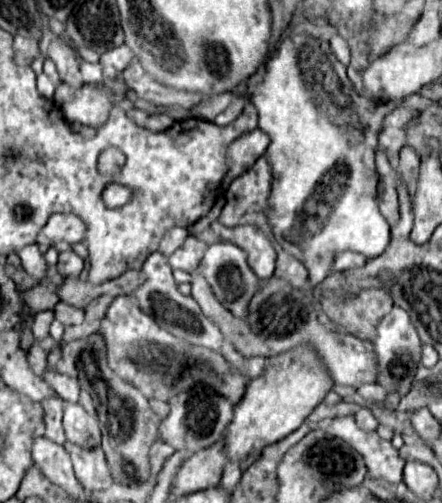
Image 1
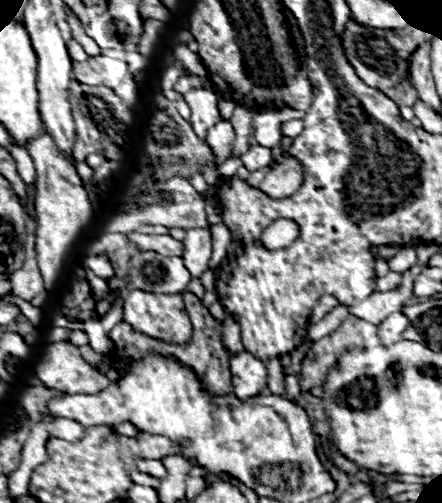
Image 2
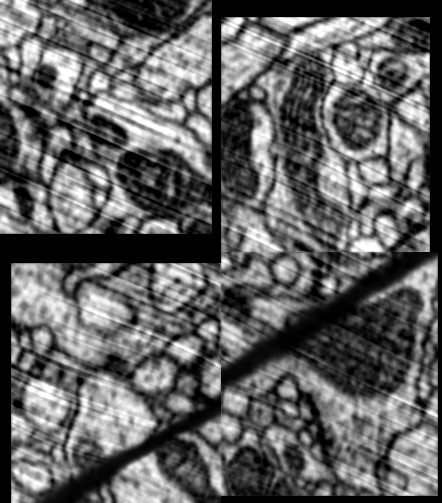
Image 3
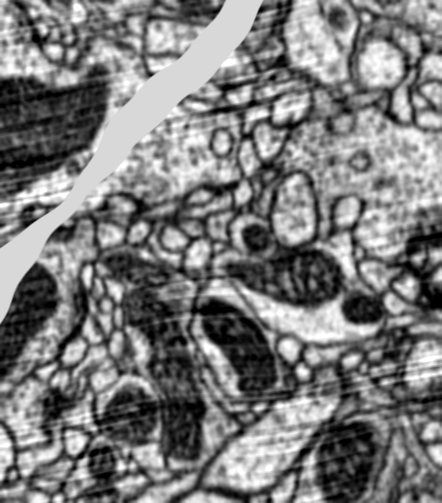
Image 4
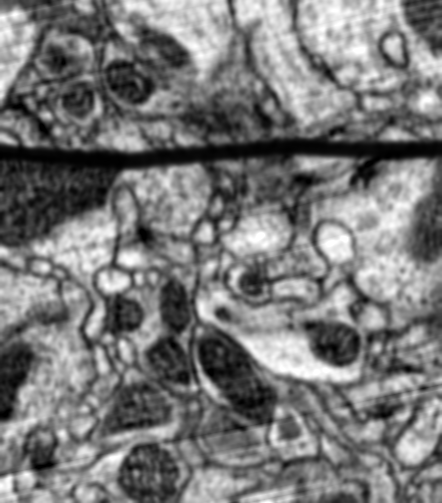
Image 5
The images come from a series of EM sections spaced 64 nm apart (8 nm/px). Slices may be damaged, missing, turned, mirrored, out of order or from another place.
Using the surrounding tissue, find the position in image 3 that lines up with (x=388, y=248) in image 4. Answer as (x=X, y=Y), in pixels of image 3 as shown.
(x=70, y=186)

